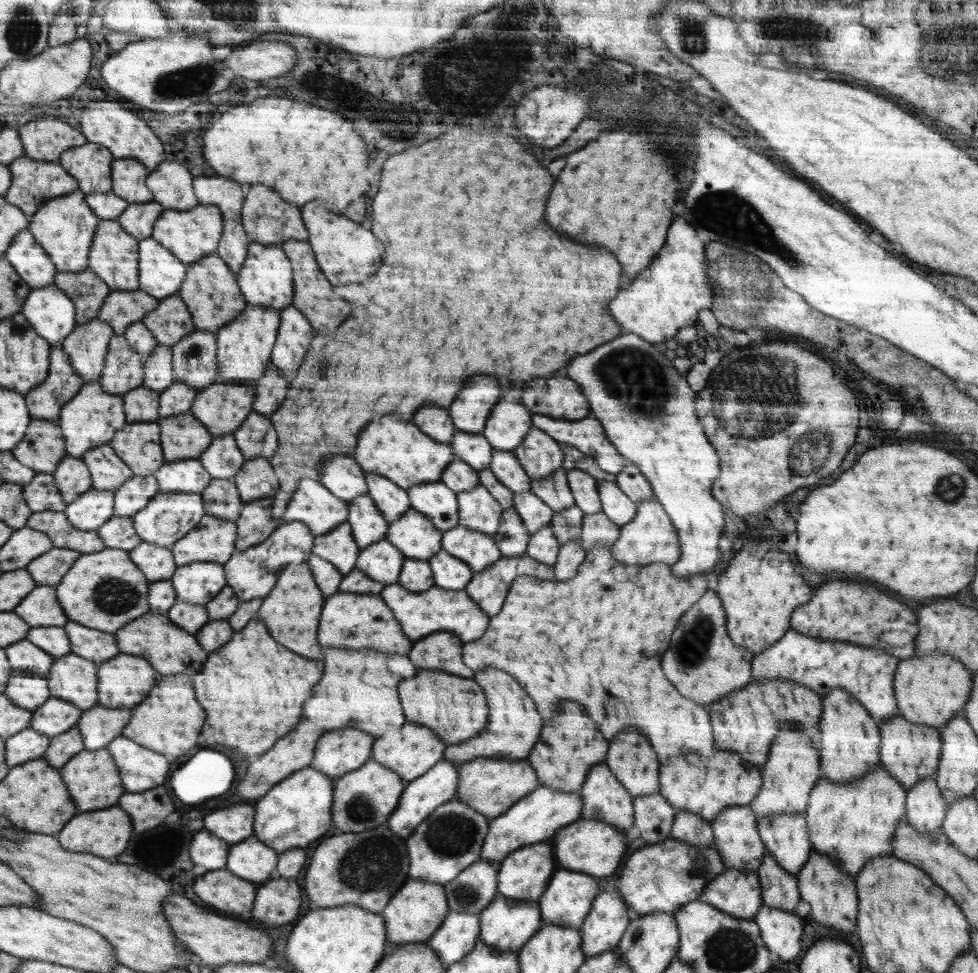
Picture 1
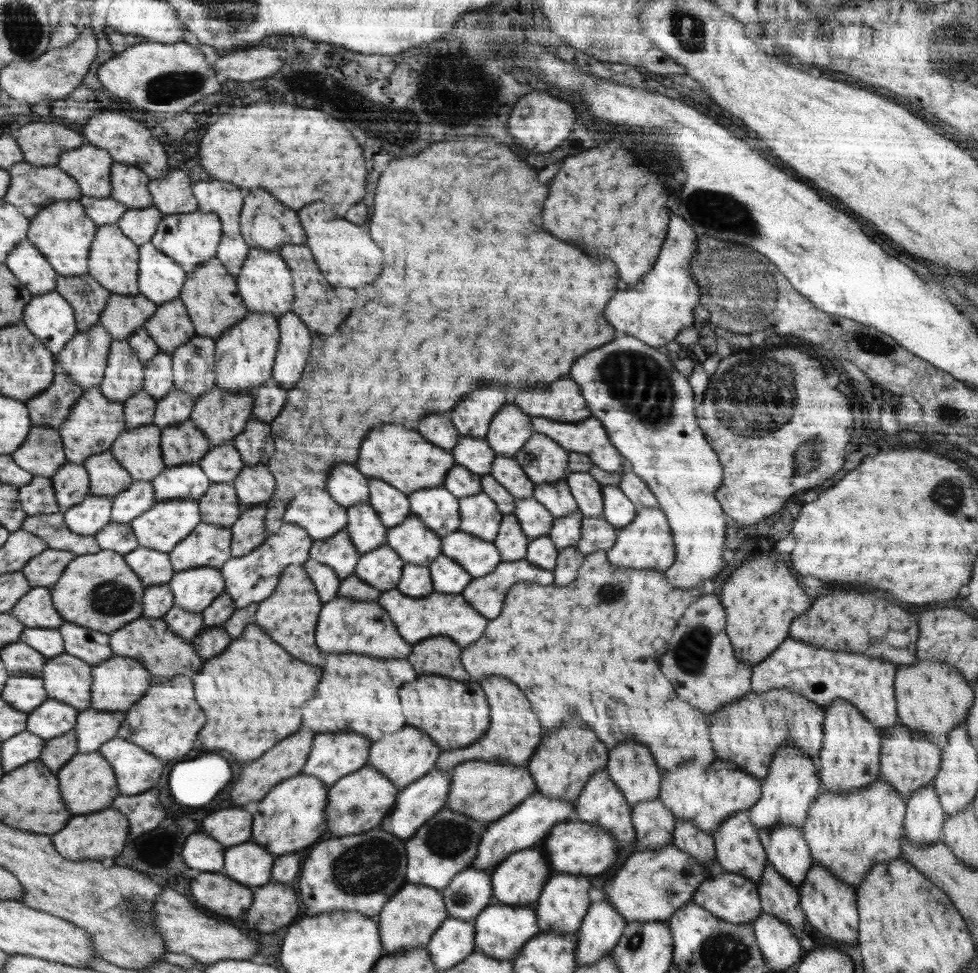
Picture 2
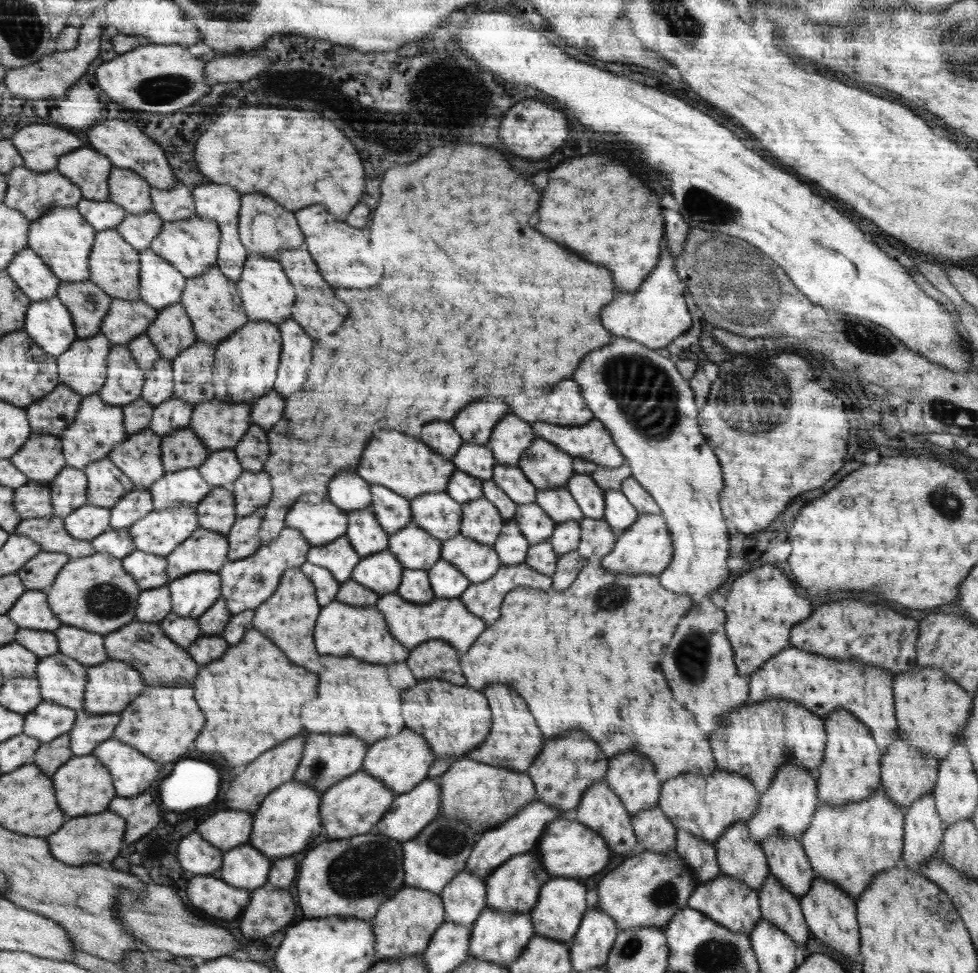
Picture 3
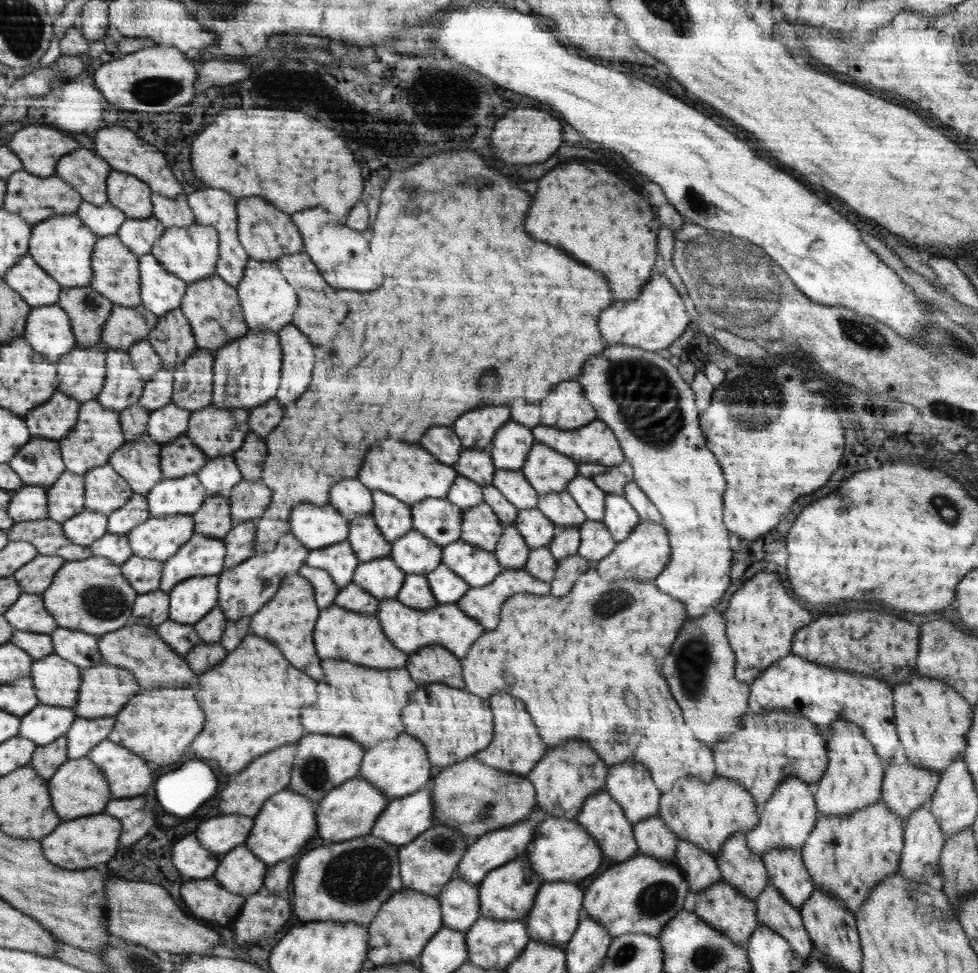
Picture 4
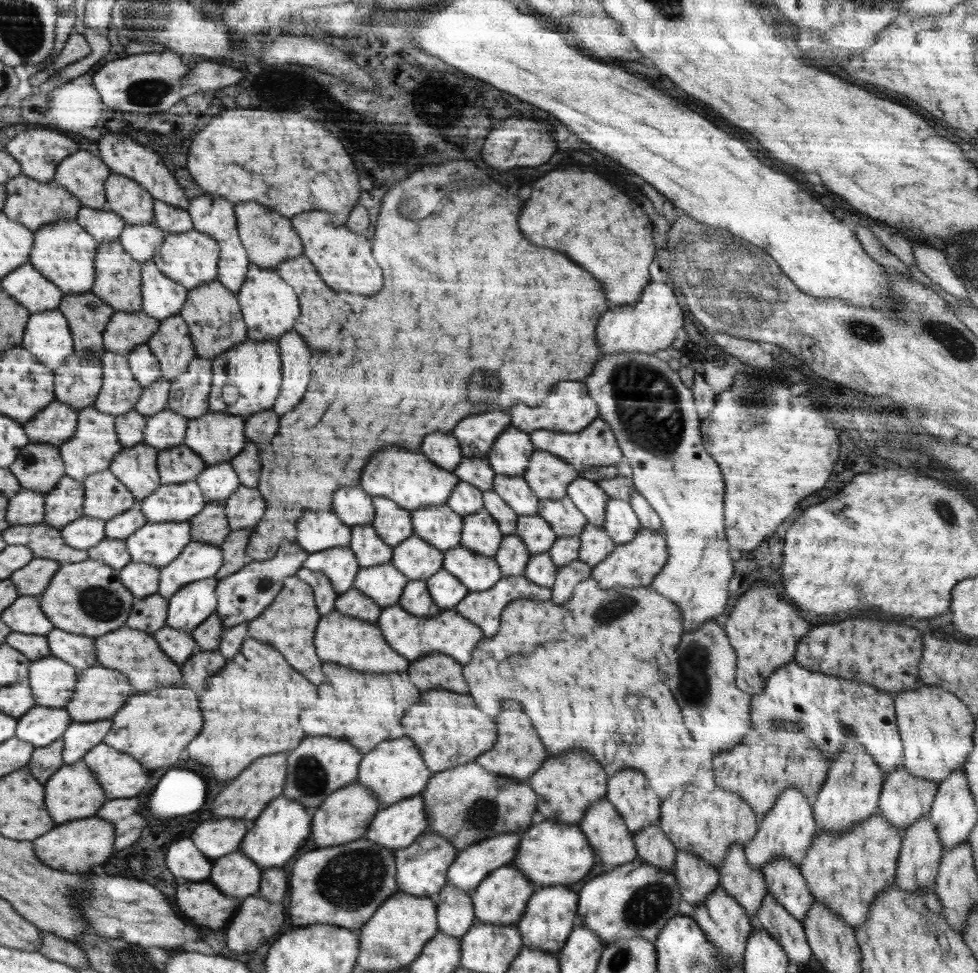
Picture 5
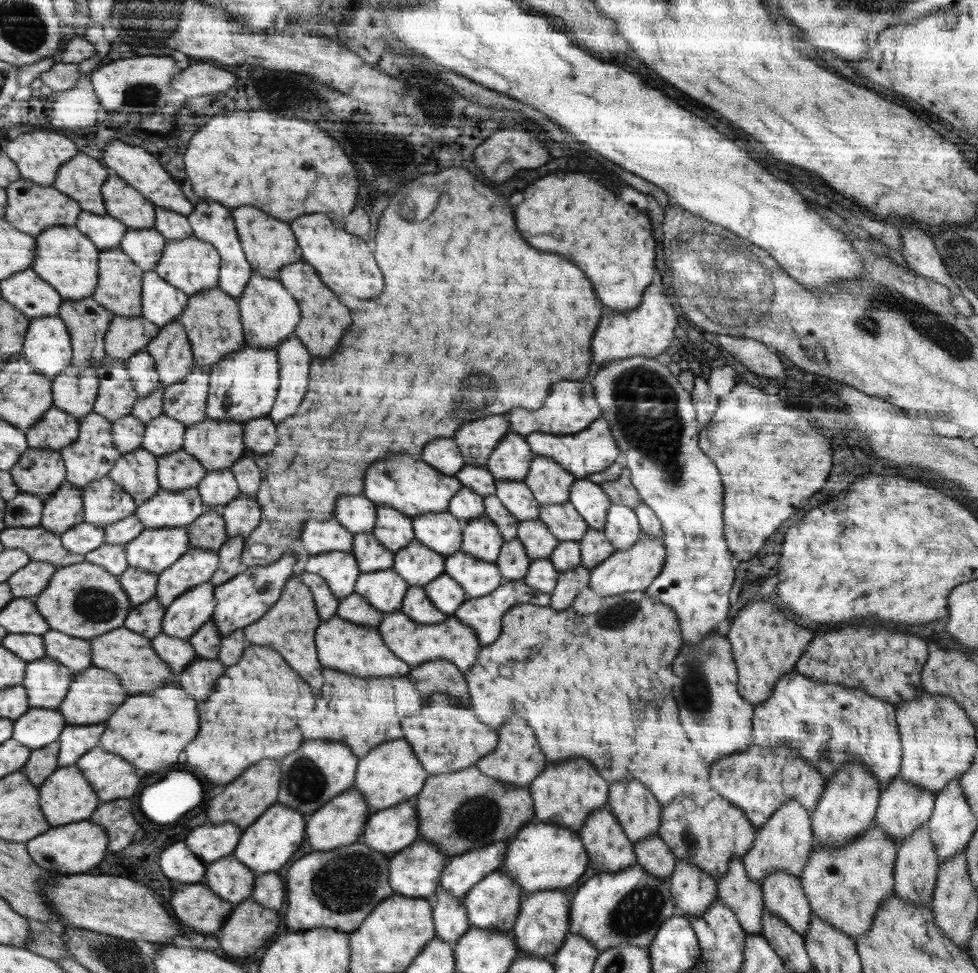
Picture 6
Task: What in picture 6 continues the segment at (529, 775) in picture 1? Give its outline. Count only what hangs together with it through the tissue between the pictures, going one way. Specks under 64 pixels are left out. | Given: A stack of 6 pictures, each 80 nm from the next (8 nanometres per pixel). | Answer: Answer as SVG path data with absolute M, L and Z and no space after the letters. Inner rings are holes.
M476 765L456 772L431 775L423 790L413 799L420 818L419 839L433 842L449 858L485 847L496 841L510 839L535 816L535 804L528 787L513 787L485 775Z

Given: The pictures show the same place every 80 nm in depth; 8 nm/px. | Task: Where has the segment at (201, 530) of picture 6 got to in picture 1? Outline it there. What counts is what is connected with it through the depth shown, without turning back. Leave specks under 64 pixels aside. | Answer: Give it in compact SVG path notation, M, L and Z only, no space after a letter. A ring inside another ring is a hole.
M225 478L212 480L203 490L201 498L206 515L229 521L235 521L240 516L244 503L240 500L236 484Z

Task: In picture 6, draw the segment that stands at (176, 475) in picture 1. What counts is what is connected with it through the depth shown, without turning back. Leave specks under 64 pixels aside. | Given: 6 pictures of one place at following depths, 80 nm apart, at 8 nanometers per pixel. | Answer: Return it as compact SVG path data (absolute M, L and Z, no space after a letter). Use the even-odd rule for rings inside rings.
M198 488L190 490L170 491L161 489L154 497L144 501L135 510L135 515L143 522L145 528L186 527L202 516L206 506Z

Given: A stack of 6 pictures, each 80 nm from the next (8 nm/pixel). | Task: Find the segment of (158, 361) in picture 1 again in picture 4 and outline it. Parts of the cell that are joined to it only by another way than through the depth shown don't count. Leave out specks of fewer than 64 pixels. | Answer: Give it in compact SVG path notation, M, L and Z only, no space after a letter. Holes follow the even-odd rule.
M163 368L157 370L145 382L138 404L152 412L171 402L173 393L173 372Z

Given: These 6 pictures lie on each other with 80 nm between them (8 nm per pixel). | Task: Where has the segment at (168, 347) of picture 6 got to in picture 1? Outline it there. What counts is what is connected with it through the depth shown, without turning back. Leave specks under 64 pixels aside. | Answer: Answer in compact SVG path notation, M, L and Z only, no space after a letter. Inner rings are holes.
M178 294L159 301L158 306L148 312L146 316L143 316L142 321L152 336L156 338L158 344L169 347L178 344L186 337L190 337L192 333L195 333L196 329L186 303Z

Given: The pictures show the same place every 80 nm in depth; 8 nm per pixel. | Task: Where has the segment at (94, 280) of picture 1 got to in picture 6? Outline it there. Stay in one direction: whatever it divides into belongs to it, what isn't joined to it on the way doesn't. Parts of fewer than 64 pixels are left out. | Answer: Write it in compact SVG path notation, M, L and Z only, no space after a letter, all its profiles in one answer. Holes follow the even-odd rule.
M88 297L75 301L64 300L57 315L64 321L66 331L70 334L73 352L71 364L80 370L88 367L96 369L102 365L106 356L107 332L116 314L102 306L94 297Z

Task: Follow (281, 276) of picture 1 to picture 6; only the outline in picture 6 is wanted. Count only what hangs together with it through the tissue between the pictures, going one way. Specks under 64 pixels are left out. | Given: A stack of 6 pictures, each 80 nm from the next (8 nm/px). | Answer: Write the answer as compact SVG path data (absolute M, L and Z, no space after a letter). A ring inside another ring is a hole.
M254 272L250 275L238 302L248 347L276 350L295 333L298 320L301 319L298 303L292 293L278 282L278 278L268 278Z

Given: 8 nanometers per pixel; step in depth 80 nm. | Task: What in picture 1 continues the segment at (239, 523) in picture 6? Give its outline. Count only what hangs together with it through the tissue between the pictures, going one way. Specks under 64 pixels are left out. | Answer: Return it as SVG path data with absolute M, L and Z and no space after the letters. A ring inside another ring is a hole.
M264 457L246 460L232 481L244 503L274 498L279 492L279 477L269 459Z

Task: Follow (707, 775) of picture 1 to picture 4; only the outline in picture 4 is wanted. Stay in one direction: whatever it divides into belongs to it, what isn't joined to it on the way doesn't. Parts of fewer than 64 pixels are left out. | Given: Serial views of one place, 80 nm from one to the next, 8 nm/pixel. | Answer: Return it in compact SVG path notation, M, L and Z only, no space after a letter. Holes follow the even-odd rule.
M715 776L706 784L698 777L690 778L690 780L684 778L684 780L673 784L672 790L661 793L659 800L659 816L664 819L666 826L672 829L678 840L688 839L692 844L699 846L707 853L712 853L714 856L720 852L722 843L736 831L746 834L749 830L752 830L753 826L756 826L760 816L759 810L759 806L747 788L732 779L718 776Z

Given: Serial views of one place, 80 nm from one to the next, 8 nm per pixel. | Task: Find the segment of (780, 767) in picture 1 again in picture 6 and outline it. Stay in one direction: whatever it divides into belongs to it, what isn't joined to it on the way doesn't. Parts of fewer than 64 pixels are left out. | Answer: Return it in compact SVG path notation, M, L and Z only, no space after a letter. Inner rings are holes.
M788 799L755 833L752 848L742 859L751 881L761 884L764 878L777 870L788 871L799 878L815 846L810 812L796 799Z

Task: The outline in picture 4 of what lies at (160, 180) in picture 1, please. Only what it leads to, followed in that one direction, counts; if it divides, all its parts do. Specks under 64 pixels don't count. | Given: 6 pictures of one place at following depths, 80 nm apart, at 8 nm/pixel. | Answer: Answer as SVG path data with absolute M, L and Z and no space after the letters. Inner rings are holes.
M151 192L151 200L154 204L154 217L164 226L164 228L186 228L195 223L194 214L190 210L186 196L178 198L166 198L156 192Z

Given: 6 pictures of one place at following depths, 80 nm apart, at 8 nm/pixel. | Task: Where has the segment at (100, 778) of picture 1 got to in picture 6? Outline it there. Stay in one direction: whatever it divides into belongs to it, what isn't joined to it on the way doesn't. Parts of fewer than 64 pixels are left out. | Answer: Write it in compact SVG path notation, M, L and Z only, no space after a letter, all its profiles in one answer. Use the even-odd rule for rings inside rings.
M78 765L57 767L44 781L42 788L39 788L44 790L44 814L48 814L48 822L52 822L52 828L70 824L70 822L88 820L100 806L100 798L92 788L93 786L87 781Z

